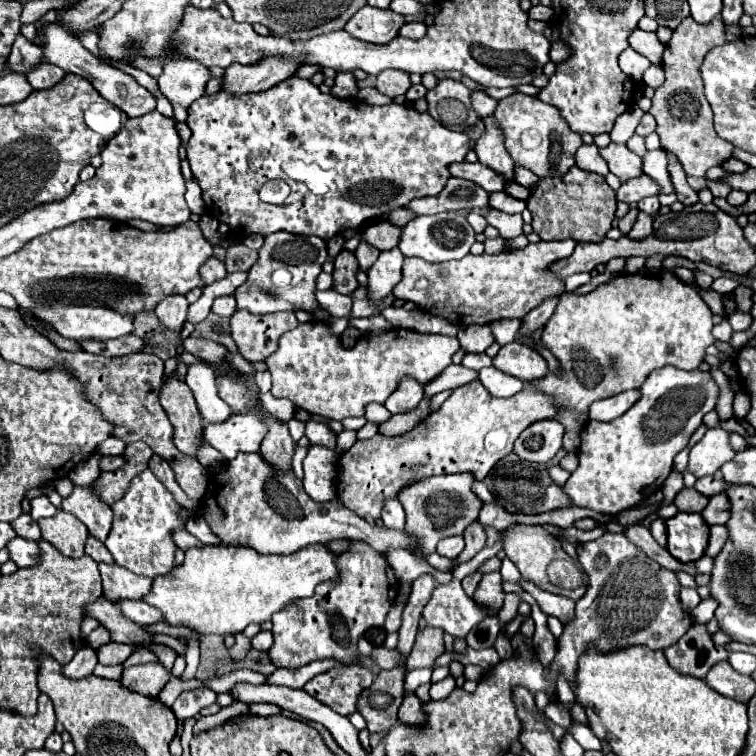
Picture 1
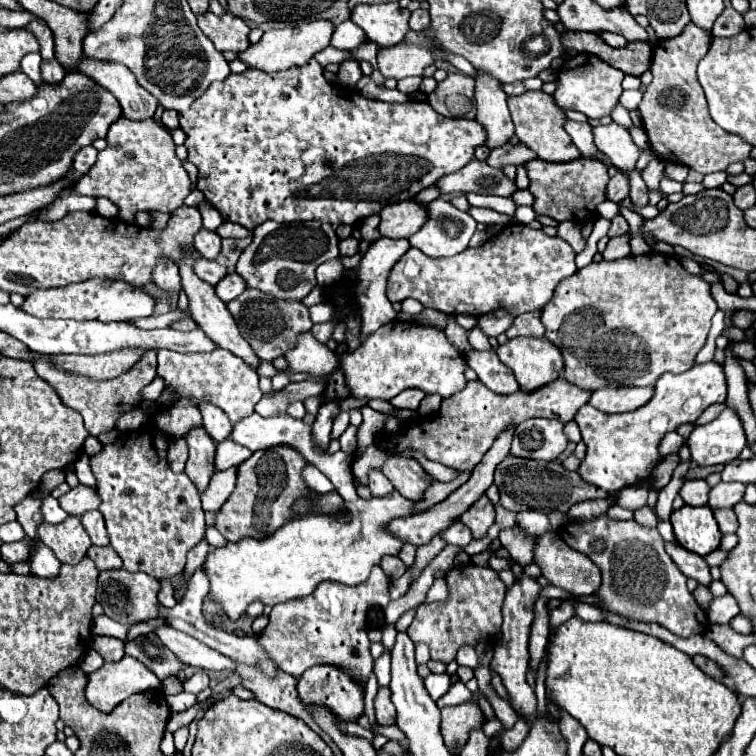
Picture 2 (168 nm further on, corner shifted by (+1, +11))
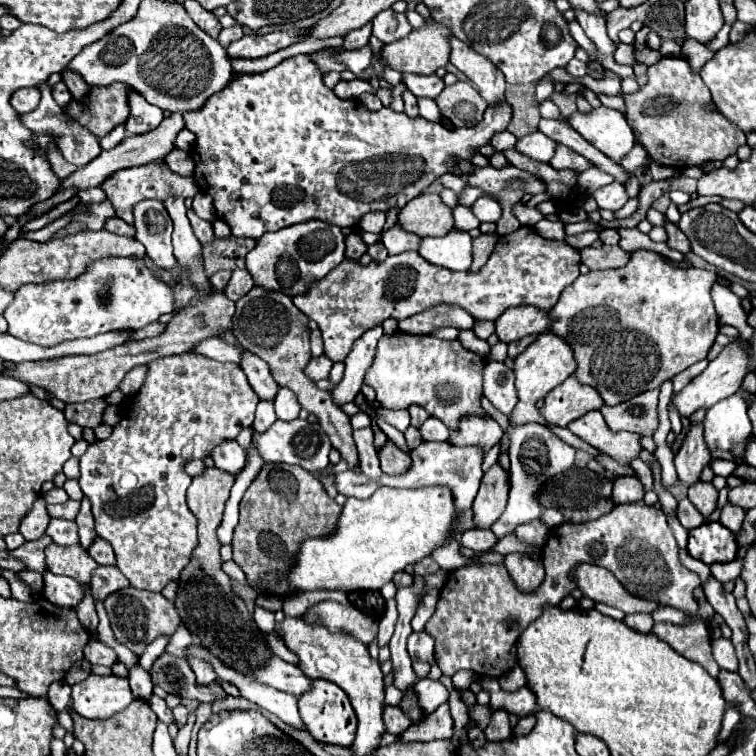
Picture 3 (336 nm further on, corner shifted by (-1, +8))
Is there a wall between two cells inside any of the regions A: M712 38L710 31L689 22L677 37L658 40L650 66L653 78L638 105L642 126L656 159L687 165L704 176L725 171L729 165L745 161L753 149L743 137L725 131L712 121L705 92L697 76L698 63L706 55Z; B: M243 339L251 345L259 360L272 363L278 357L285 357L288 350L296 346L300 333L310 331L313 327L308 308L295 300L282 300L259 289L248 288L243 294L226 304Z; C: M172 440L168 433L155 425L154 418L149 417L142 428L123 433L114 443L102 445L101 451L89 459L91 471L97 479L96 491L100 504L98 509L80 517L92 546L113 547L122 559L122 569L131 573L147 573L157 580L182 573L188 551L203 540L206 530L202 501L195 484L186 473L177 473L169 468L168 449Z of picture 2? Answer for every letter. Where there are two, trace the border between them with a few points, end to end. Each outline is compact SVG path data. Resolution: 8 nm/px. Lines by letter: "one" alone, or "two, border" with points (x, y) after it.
A: one
B: one
C: two, border (98, 509), (104, 521), (110, 545)

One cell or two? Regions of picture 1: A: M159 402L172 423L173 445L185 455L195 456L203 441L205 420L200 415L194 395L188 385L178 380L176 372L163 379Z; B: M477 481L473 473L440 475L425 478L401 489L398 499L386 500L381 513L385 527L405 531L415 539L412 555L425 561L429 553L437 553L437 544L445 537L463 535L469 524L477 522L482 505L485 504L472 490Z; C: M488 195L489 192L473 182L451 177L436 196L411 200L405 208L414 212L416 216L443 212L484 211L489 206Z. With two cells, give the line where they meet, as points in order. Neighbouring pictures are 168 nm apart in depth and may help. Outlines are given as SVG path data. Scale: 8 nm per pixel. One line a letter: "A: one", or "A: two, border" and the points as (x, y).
A: one
B: two, border (398, 499), (405, 514), (405, 530)
C: one

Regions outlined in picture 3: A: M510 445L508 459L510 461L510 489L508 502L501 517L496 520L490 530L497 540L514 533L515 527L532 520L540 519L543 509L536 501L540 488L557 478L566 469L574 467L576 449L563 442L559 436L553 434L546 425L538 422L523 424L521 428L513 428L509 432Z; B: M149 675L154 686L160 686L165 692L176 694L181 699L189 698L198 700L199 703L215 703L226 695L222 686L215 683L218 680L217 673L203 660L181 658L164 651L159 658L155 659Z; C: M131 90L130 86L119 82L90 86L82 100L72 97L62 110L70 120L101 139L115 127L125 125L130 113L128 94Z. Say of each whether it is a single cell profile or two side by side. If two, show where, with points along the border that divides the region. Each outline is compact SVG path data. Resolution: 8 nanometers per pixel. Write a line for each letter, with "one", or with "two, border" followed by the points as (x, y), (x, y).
A: one
B: two, border (188, 659), (187, 661), (193, 675), (200, 684), (214, 683)
C: one

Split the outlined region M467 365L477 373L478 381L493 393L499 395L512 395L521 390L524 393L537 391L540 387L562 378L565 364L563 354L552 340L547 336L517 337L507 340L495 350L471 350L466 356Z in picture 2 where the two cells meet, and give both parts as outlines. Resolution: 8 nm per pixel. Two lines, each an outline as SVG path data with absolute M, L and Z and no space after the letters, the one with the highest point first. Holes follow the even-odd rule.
M547 336L540 338L517 337L507 340L504 345L499 345L495 350L499 360L511 368L520 390L524 393L537 391L537 389L555 381L555 379L562 378L565 367L563 354L561 354L560 348Z
M471 350L466 360L467 365L477 373L478 381L491 392L506 396L520 390L511 368L499 360L496 350Z

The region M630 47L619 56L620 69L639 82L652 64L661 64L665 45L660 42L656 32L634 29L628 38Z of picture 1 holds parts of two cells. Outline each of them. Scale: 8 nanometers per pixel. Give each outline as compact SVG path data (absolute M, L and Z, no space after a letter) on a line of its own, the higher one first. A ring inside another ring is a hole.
M636 27L630 34L628 43L633 50L648 58L652 64L661 64L665 45L660 42L656 32L647 32Z
M628 47L627 50L620 54L619 65L626 75L639 82L642 80L644 72L652 66L652 62L645 56L641 56L636 50Z

